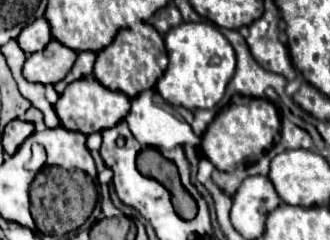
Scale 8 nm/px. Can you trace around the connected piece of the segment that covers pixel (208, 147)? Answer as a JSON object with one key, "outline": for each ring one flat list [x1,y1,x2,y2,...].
{"outline":[[245,99,245,103,229,103,211,121,203,133,203,153,219,171,235,171,235,167,249,155,267,151,279,131,279,115,267,99]]}

